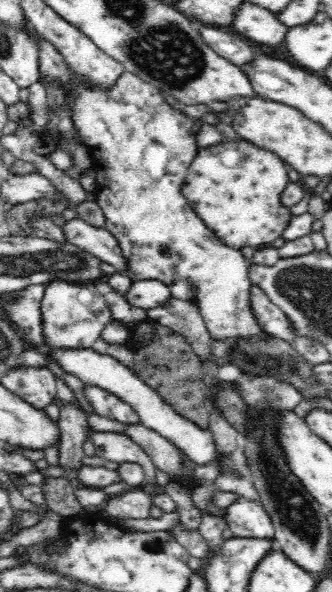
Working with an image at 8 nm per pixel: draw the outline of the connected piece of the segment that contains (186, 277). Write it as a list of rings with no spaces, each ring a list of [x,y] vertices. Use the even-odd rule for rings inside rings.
[[[129,72],[123,73],[110,92],[81,93],[75,109],[75,125],[87,141],[94,163],[92,170],[98,175],[95,179],[98,185],[96,203],[106,216],[105,228],[118,238],[130,260],[128,276],[133,280],[157,279],[168,284],[174,298],[194,304],[212,340],[271,344],[273,336],[262,325],[252,306],[250,264],[240,250],[216,241],[180,194],[186,167],[198,149],[191,133],[195,121],[170,107],[154,85]]]

